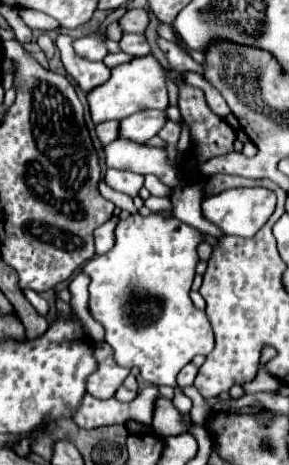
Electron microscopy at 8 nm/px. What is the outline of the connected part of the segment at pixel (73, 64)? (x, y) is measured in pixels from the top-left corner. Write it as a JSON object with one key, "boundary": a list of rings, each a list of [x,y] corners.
{"boundary":[[[58,35],[56,47],[60,49],[62,63],[64,63],[66,71],[76,79],[76,83],[80,85],[80,89],[82,89],[84,93],[90,93],[92,89],[100,87],[100,83],[106,83],[106,79],[110,77],[110,69],[108,69],[104,63],[88,61],[88,59],[80,57],[80,55],[74,51],[74,47],[72,47],[72,37],[68,37],[68,35]]]}

